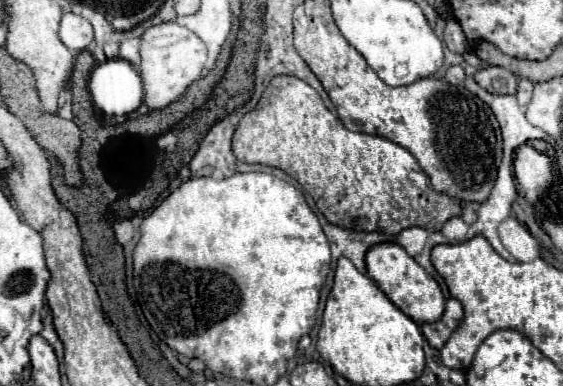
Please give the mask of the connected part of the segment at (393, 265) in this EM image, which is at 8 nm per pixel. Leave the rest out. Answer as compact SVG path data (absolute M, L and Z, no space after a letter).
M394 242L374 244L366 252L366 270L368 276L380 286L380 290L412 320L418 324L436 322L444 312L444 294L438 282L412 258L406 250Z

